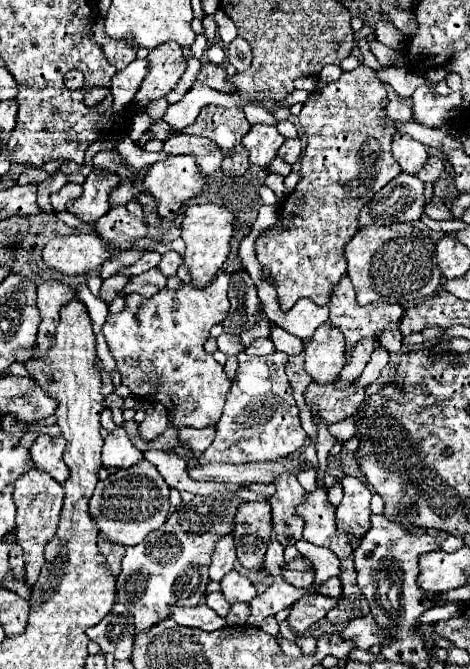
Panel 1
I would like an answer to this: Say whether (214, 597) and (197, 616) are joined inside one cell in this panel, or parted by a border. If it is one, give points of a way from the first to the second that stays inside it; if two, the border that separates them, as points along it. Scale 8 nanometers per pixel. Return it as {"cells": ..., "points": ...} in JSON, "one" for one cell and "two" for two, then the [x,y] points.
{"cells":"two","points":[[205,602],[207,603],[207,606],[209,608],[212,608],[219,616],[225,618]]}

